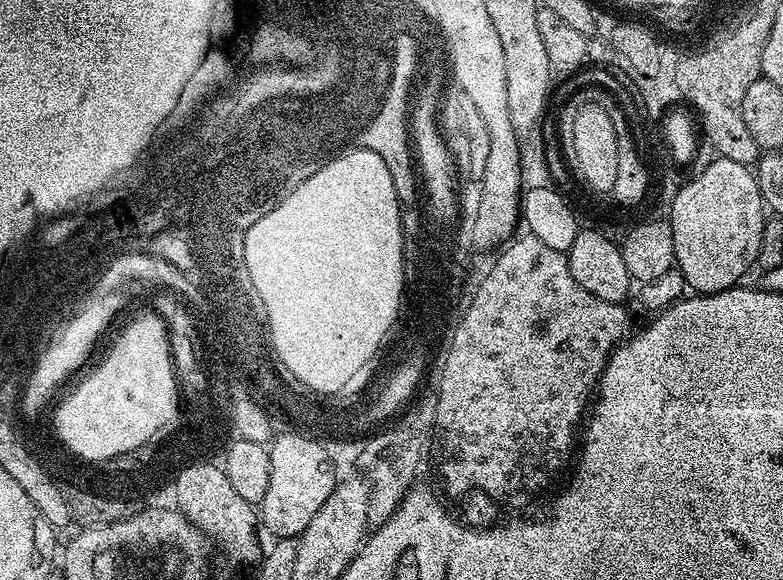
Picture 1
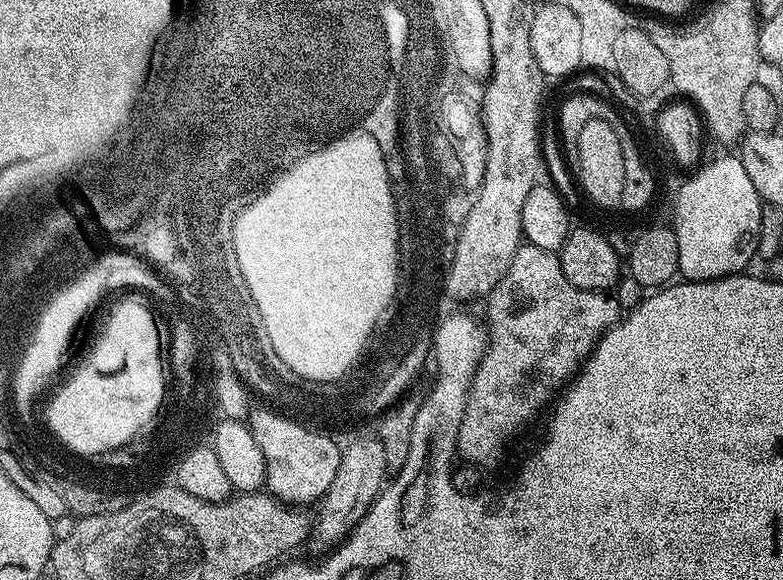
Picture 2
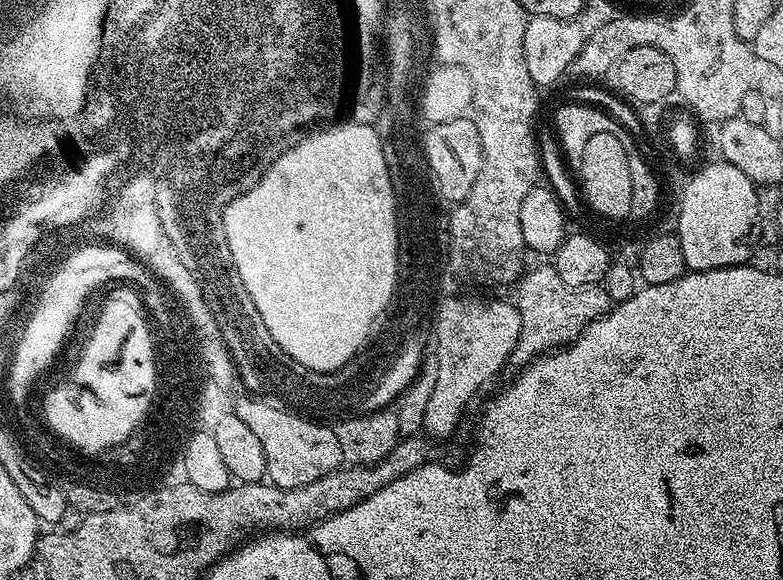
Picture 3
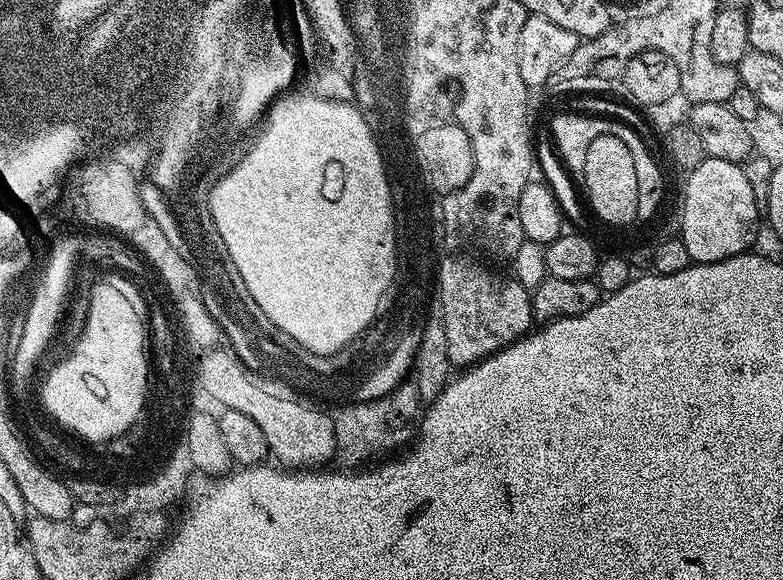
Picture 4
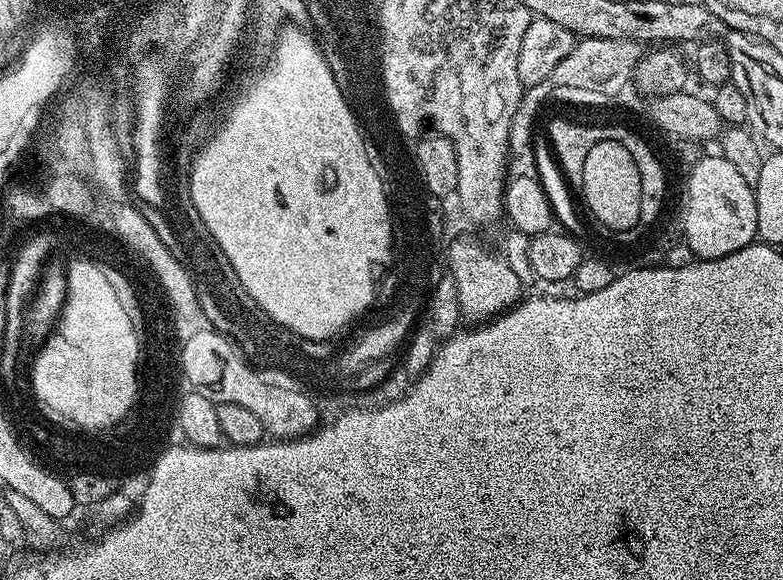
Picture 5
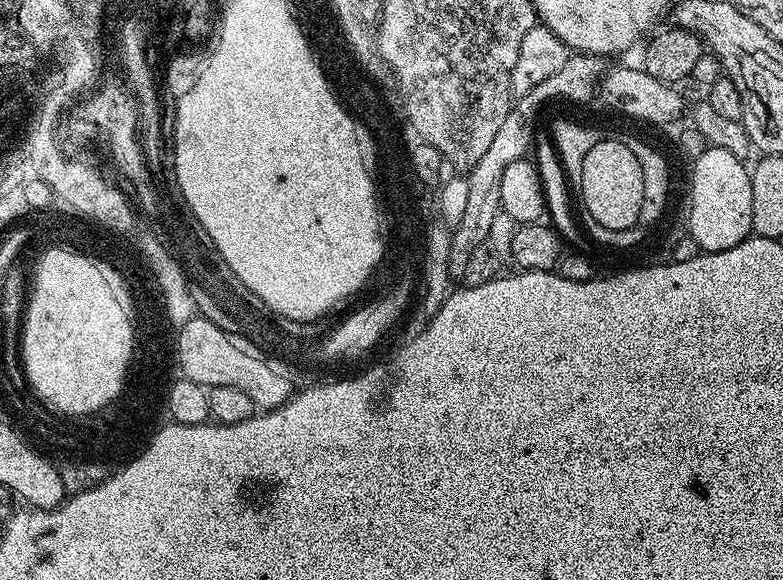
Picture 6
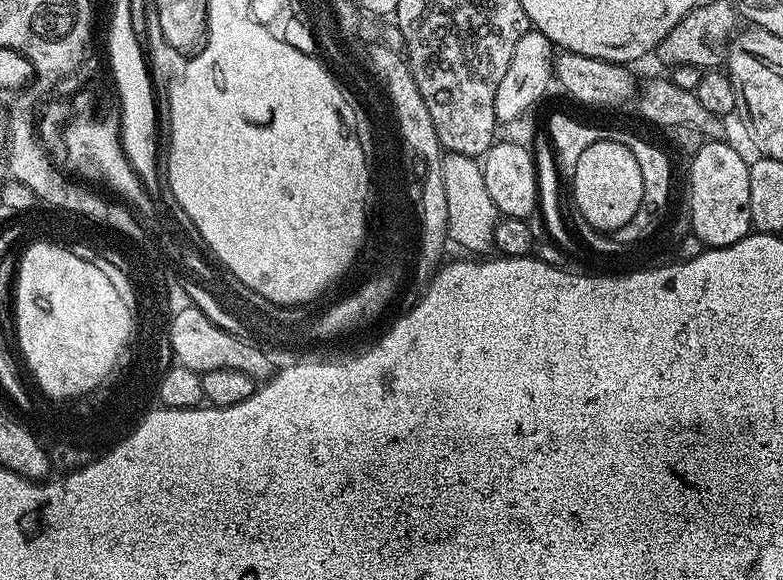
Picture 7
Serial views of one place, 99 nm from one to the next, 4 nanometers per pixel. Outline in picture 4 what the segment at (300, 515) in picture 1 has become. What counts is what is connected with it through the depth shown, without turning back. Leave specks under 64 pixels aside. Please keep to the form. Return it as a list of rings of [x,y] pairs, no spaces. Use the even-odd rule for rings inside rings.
[[[227,346],[210,349],[199,357],[198,364],[200,384],[208,391],[209,398],[217,400],[221,409],[233,408],[258,422],[271,459],[277,465],[288,470],[316,470],[324,466],[324,458],[333,450],[335,430],[331,424],[323,421],[323,416],[298,411],[295,405],[287,403],[285,399],[278,401],[275,393],[268,397],[264,384],[256,380],[256,374]]]

